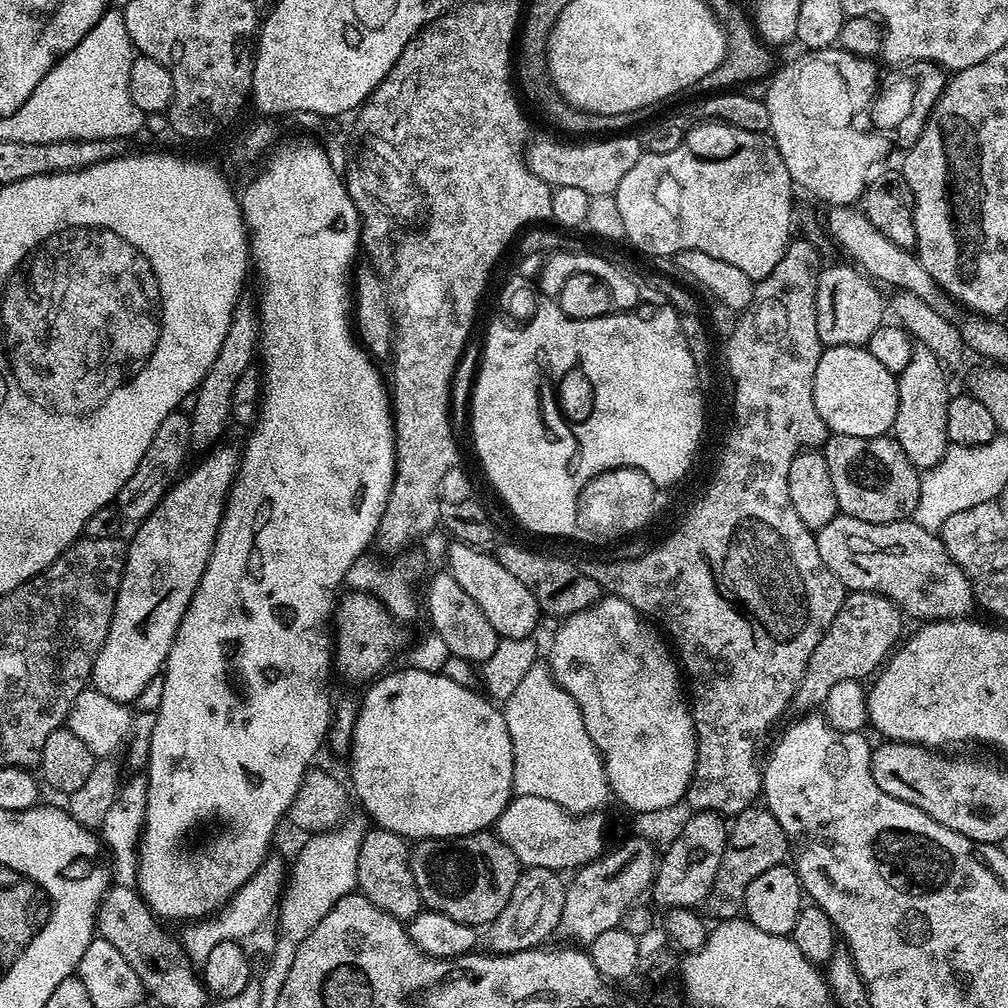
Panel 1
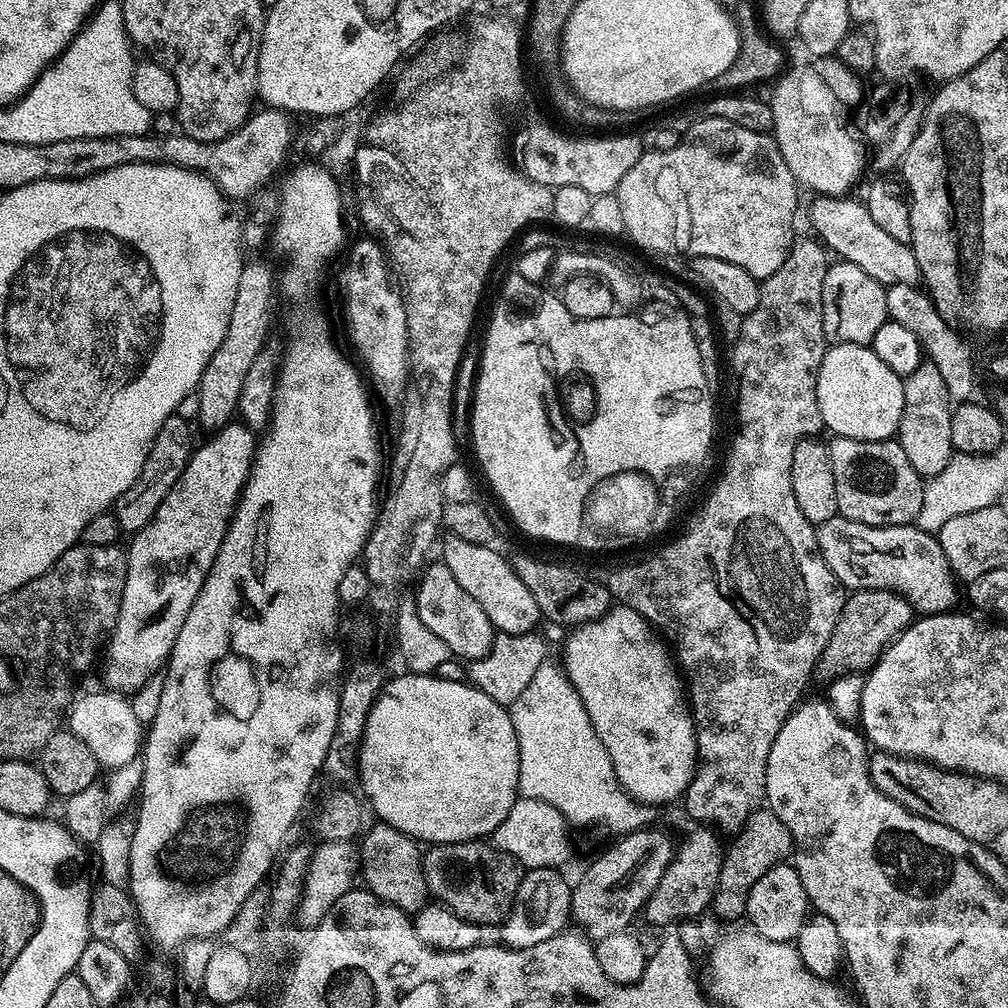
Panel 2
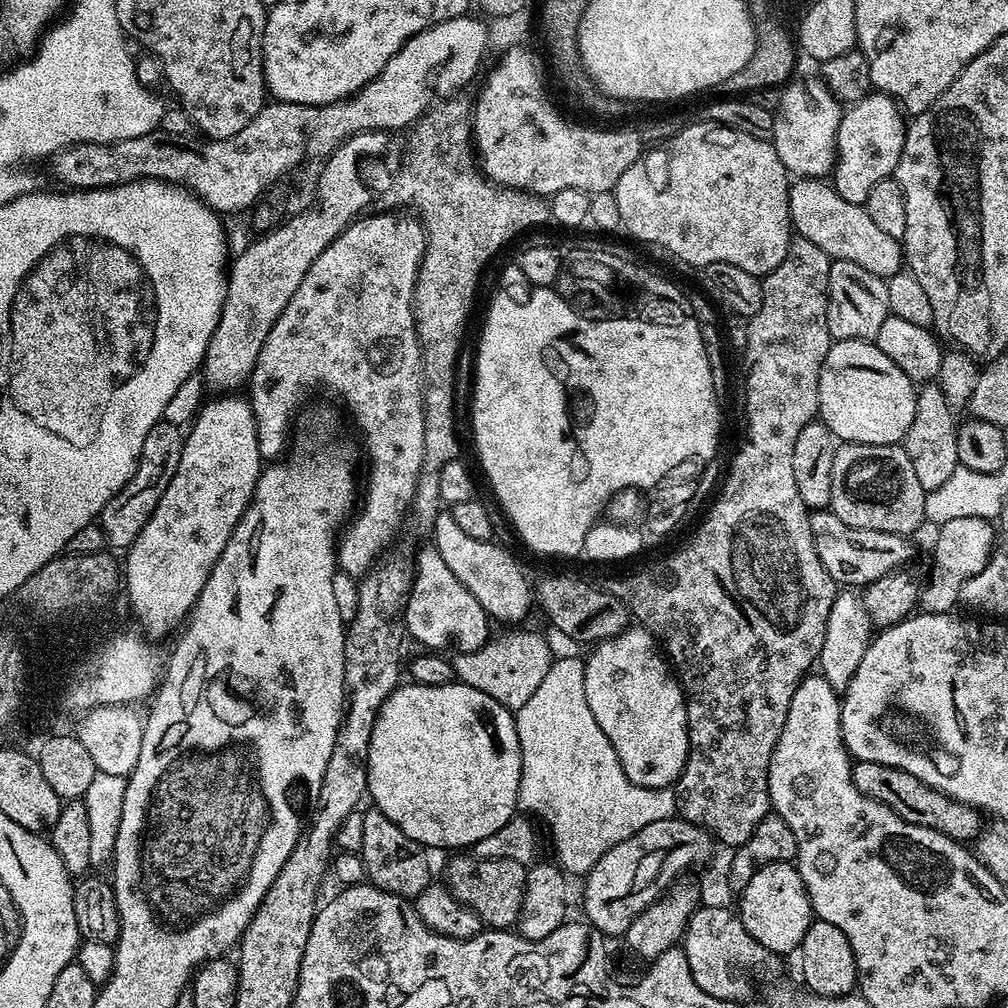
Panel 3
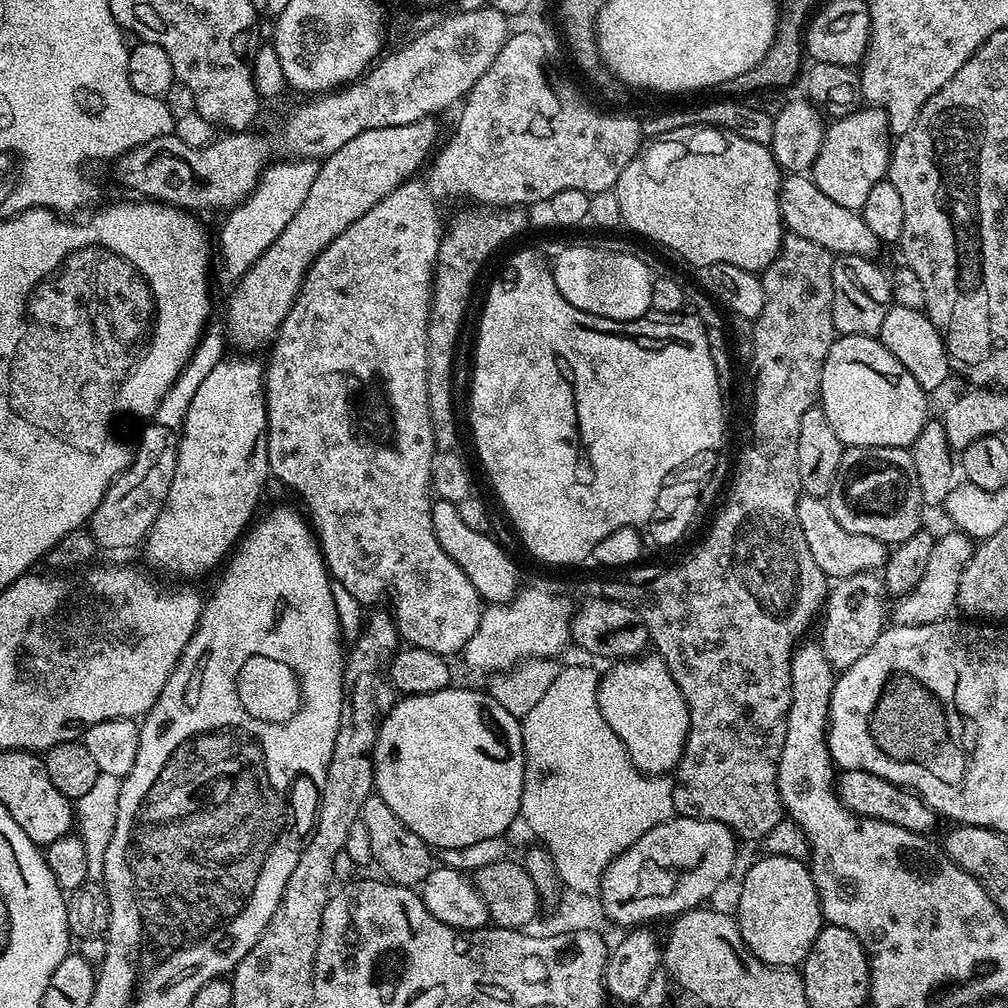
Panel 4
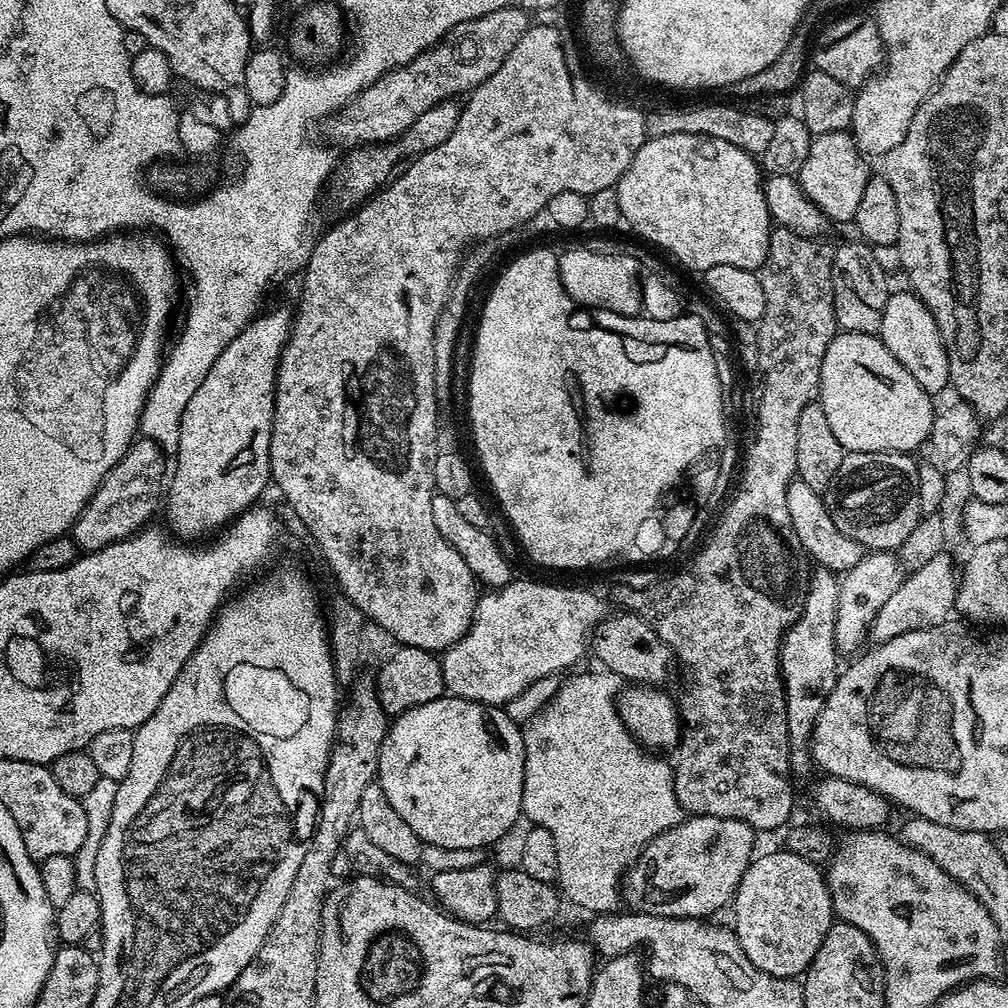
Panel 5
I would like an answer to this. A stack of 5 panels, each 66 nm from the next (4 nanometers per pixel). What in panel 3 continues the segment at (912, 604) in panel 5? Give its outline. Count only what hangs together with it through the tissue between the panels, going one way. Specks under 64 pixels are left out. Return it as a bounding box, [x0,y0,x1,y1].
[919,518,998,612]

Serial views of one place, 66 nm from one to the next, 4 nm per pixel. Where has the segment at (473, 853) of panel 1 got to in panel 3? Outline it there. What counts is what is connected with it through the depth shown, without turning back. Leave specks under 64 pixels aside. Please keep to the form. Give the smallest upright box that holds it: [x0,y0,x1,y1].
[442,854,528,930]

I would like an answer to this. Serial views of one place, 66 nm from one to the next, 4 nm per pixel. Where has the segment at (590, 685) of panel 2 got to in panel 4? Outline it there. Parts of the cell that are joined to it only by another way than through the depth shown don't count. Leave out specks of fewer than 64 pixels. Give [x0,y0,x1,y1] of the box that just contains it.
[596,654,688,776]

